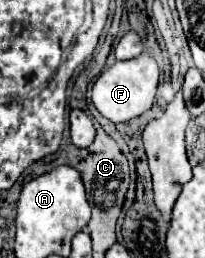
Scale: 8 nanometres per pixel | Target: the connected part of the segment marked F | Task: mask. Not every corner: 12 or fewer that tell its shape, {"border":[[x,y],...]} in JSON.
{"border":[[115,61],[93,83],[95,109],[113,123],[155,101],[157,61]]}

